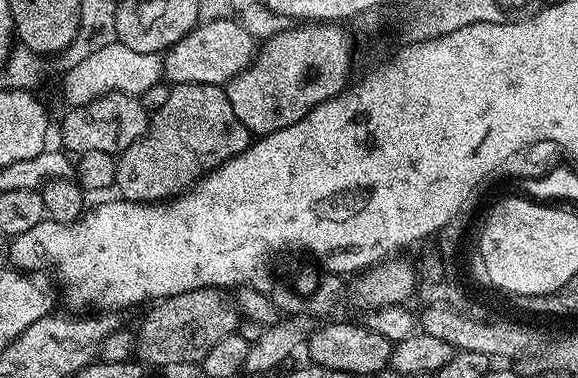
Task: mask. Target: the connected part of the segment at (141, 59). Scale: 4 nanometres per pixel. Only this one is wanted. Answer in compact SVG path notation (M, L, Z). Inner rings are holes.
M115 42L94 52L64 74L63 97L67 101L66 104L72 107L89 104L100 95L121 94L139 97L151 85L159 83L163 74L164 60L161 55L136 53L127 45Z

